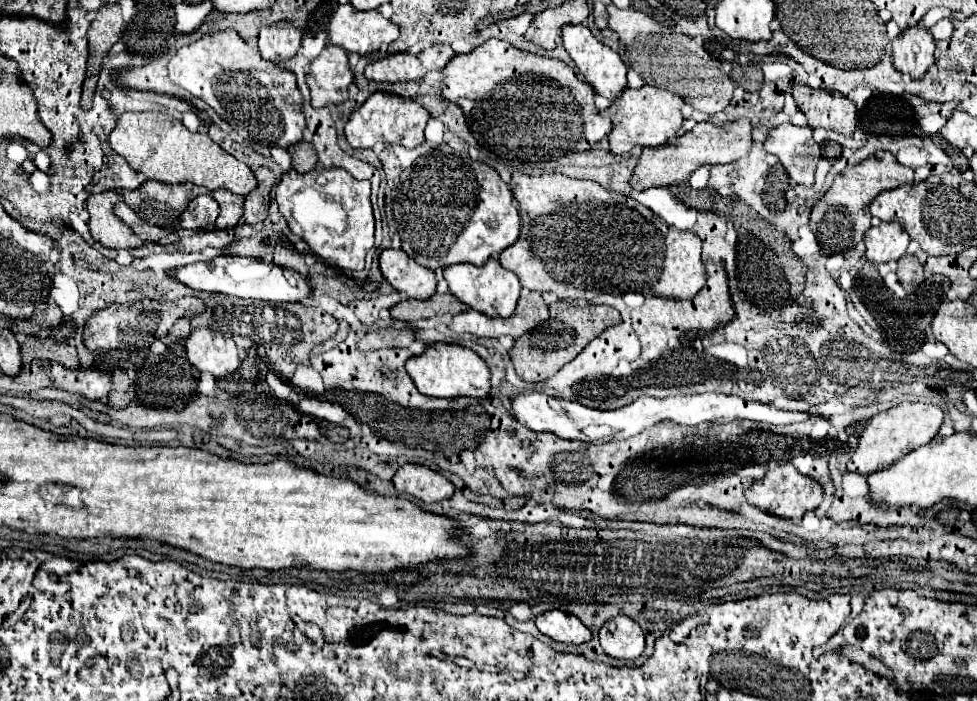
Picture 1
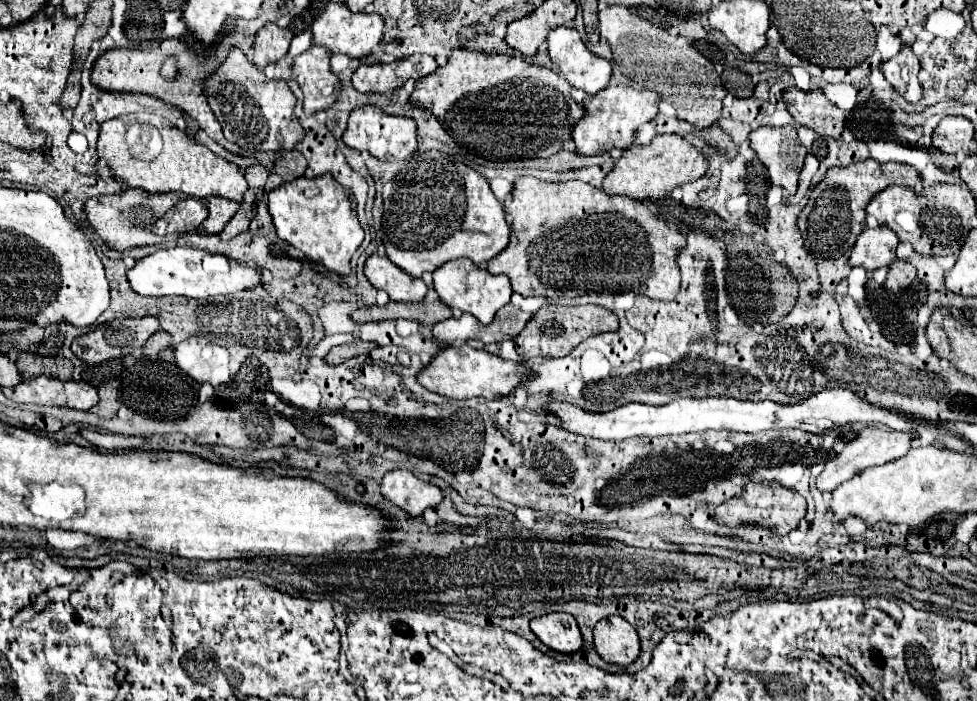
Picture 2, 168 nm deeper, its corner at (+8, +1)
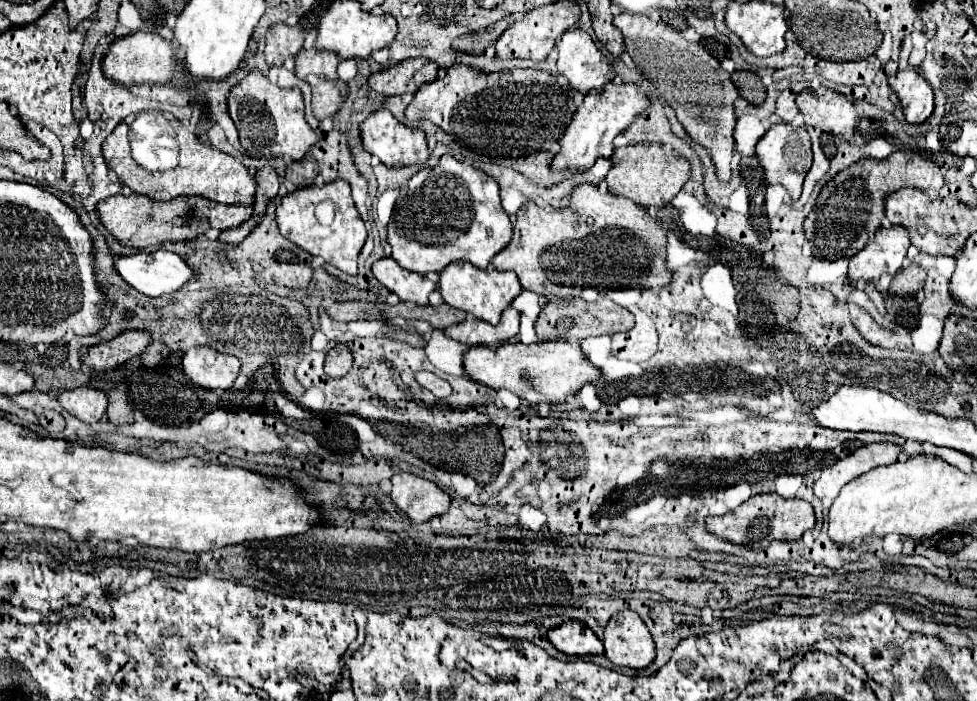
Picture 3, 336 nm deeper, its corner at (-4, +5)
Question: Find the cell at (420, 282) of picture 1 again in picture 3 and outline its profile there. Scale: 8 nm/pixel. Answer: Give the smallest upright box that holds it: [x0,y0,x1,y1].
[373,258,435,306]

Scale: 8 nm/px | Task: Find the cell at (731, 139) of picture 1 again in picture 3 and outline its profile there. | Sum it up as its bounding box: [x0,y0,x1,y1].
[605,144,691,208]

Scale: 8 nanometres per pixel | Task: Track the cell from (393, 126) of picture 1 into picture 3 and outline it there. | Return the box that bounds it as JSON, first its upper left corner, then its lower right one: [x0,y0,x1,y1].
[361,110,429,168]

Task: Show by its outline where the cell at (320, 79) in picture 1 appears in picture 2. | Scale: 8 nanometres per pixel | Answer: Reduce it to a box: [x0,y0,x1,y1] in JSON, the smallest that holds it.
[293,46,339,114]

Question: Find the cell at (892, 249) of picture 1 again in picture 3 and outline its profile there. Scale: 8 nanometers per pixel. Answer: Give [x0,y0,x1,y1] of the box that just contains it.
[847,226,909,282]

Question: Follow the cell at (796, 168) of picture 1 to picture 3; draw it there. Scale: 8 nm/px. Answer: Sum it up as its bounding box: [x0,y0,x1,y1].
[755,124,811,200]

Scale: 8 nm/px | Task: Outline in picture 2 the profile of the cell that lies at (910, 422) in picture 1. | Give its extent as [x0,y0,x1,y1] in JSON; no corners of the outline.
[817,426,913,492]

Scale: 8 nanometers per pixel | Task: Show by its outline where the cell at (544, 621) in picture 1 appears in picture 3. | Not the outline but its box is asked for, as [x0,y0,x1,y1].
[549,622,603,656]

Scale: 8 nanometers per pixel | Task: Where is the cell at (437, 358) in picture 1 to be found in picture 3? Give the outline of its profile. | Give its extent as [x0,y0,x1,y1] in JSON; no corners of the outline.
[463,340,601,404]

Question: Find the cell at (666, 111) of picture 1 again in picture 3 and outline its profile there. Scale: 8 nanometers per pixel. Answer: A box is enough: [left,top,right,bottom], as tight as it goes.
[551,82,649,172]

